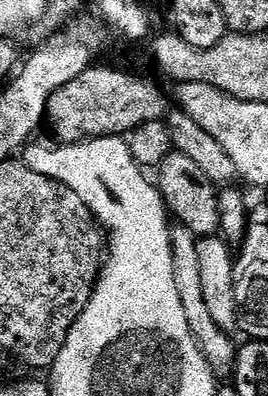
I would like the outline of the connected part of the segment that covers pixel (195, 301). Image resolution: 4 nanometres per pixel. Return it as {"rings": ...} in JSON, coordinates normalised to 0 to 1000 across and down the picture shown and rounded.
{"rings":[[[660,571],[642,578],[646,649],[653,652],[653,732],[668,732],[668,763],[683,763],[683,793],[698,793],[698,823],[713,823],[713,843],[757,894],[757,904],[787,924],[799,949],[813,955],[866,952],[869,922],[884,914],[888,871],[869,869],[869,848],[840,838],[787,806],[757,753],[757,720],[743,684],[739,598],[713,581]]]}

